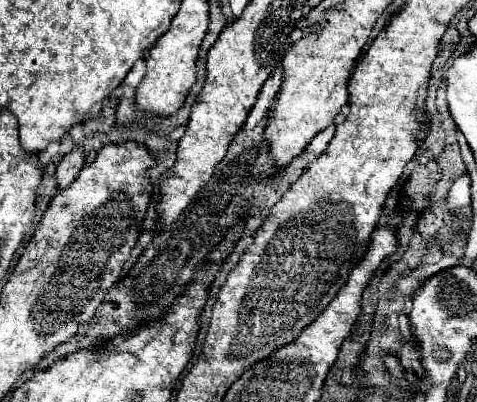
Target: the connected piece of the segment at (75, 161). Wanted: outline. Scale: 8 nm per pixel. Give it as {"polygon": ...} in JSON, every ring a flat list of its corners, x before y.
{"polygon":[[73,147,73,149,61,159,61,163,57,165,57,185,59,185,61,189,65,189,65,187,69,187,69,185,73,183,73,179,79,175,79,171,81,171,83,165,85,165,85,159,87,159,87,155,85,155,85,151,79,149,79,147]]}

